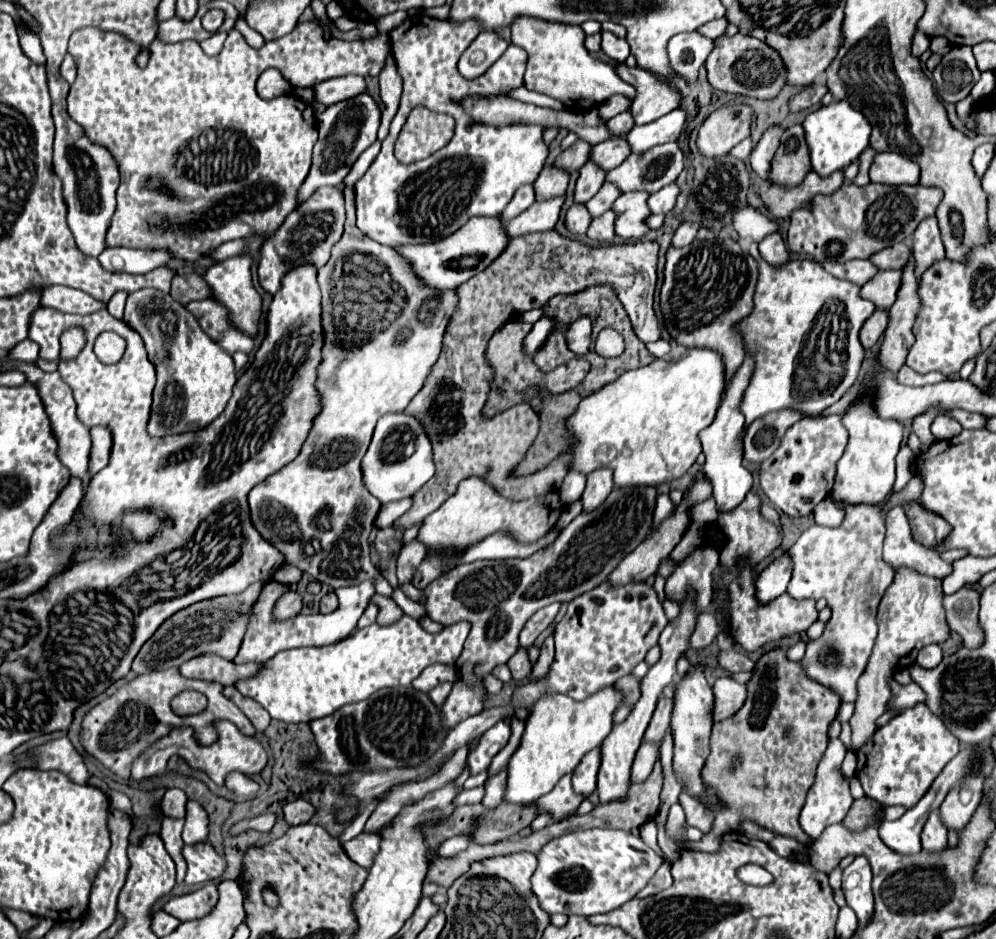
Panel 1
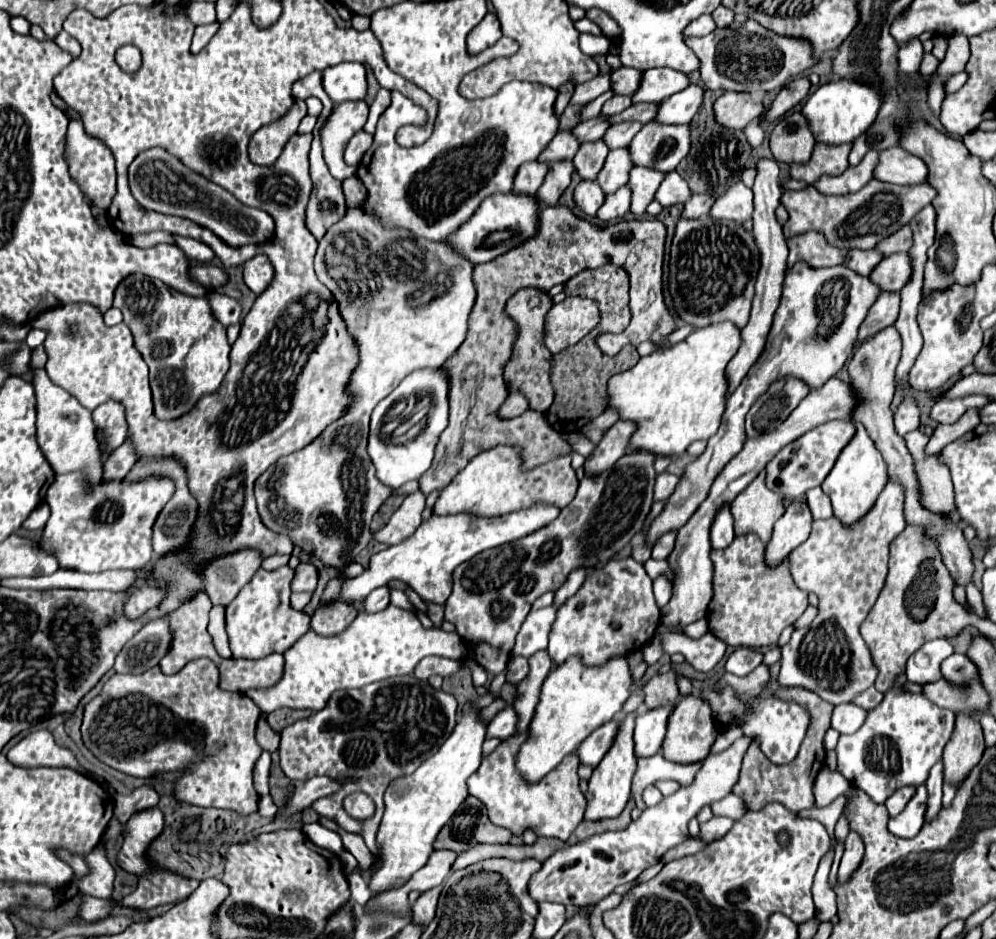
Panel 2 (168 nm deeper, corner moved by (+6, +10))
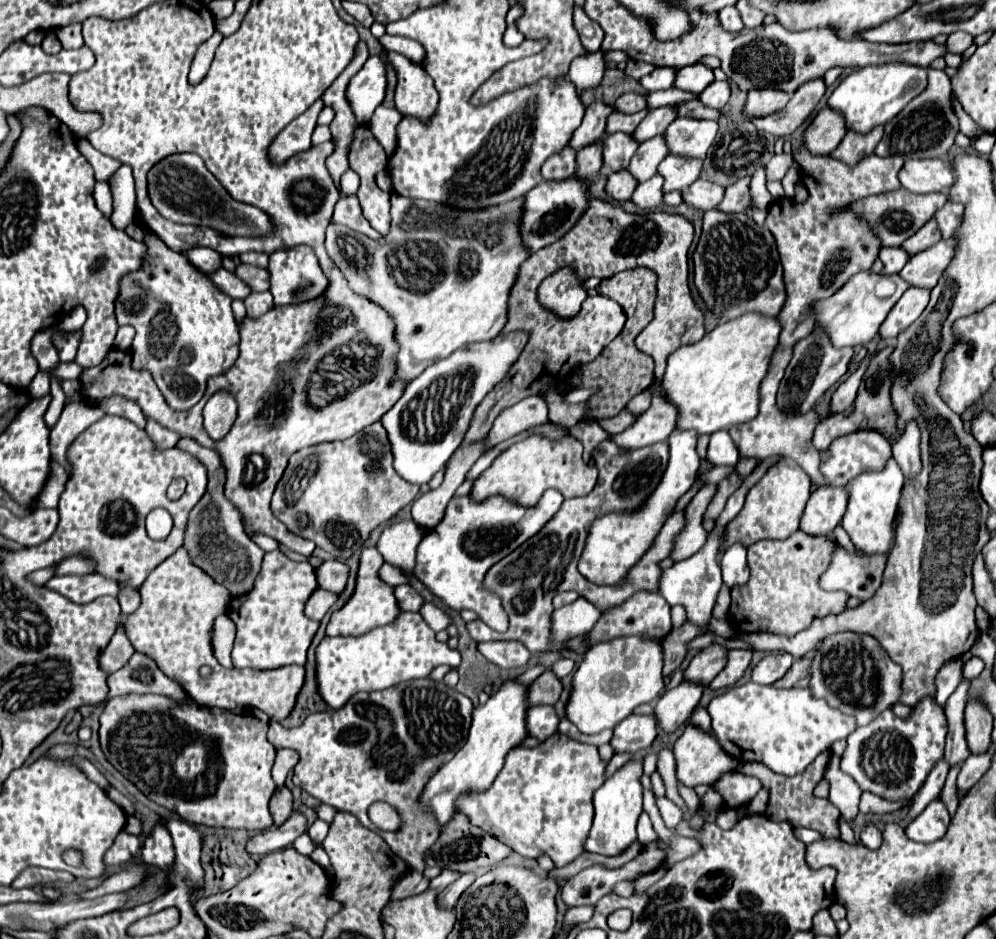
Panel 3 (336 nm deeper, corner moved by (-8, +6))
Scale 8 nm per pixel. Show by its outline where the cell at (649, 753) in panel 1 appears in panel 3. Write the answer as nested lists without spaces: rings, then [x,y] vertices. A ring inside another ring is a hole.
[[[684,680],[676,688],[664,692],[656,704],[658,726],[664,732],[674,732],[680,724],[684,724],[692,710],[698,706],[704,688],[704,684]]]

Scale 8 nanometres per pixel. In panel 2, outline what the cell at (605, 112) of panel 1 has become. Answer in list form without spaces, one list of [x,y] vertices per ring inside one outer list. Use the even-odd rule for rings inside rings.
[[[622,66],[622,68],[614,70],[610,76],[612,92],[618,96],[632,96],[638,90],[640,76],[642,76],[642,72],[636,68],[624,68]]]

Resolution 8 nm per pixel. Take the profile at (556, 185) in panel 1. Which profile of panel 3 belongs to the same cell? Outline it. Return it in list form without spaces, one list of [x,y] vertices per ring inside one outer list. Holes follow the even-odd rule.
[[[592,102],[588,108],[586,108],[586,114],[584,114],[584,120],[580,124],[580,128],[574,132],[572,140],[570,140],[570,146],[574,150],[580,150],[596,140],[600,140],[604,136],[604,130],[606,130],[606,118],[608,114],[614,112],[614,106],[608,106],[604,102]]]

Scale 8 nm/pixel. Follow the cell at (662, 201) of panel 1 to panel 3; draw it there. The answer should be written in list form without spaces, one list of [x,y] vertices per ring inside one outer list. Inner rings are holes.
[[[698,178],[694,184],[690,184],[684,192],[682,198],[688,206],[694,206],[698,210],[712,210],[722,202],[724,196],[724,186],[716,182],[708,182]]]

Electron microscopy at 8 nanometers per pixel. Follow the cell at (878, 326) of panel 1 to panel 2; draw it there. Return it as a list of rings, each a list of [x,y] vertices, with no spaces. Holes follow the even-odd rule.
[[[880,292],[876,304],[868,310],[868,316],[860,326],[858,338],[866,340],[878,334],[882,328],[890,326],[898,318],[898,308],[900,308],[900,296],[896,292]]]

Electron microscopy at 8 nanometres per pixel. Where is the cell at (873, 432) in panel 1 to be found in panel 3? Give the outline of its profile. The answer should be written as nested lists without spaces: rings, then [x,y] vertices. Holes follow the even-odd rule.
[[[890,458],[882,472],[864,472],[848,484],[848,508],[842,518],[842,528],[848,532],[856,550],[866,554],[888,554],[894,542],[892,522],[896,518],[900,490],[904,486],[904,474],[900,466]]]

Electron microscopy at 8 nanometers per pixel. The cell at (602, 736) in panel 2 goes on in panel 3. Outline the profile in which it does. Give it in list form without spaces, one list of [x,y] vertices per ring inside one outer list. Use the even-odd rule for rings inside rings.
[[[630,714],[614,728],[614,738],[610,740],[610,744],[616,752],[640,752],[648,748],[656,736],[658,736],[658,724],[654,714]]]

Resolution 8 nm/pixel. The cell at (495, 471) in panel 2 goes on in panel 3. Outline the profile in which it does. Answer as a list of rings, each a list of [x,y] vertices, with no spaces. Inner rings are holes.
[[[530,434],[504,450],[494,464],[476,478],[470,494],[476,500],[502,494],[514,502],[520,502],[522,506],[534,506],[546,488],[558,490],[564,498],[586,496],[596,486],[596,478],[598,470],[594,464],[584,462],[582,442],[578,438],[568,434],[560,440],[550,440],[542,434]]]

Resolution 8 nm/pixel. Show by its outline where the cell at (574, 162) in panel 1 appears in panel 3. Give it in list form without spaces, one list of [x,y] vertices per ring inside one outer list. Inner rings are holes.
[[[646,108],[642,112],[636,112],[636,114],[620,114],[620,112],[614,110],[608,116],[608,126],[606,126],[608,134],[612,134],[612,132],[628,132],[628,134],[632,134],[636,130],[636,126],[644,120],[644,116],[648,114],[648,110],[650,108]]]

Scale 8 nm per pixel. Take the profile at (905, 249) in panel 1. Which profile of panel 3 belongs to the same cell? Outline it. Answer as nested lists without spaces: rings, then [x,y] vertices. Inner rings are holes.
[[[932,218],[926,226],[922,226],[914,236],[910,236],[902,246],[910,252],[910,254],[916,254],[916,252],[922,252],[930,246],[934,246],[936,242],[942,240],[942,234],[938,230],[938,224],[936,224],[936,218]]]

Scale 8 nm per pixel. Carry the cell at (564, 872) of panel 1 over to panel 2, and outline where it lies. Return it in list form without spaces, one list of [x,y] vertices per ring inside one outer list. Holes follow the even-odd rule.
[[[742,736],[728,750],[724,750],[720,754],[714,754],[714,756],[708,756],[704,766],[702,766],[702,770],[696,774],[696,780],[690,786],[680,788],[676,794],[664,798],[660,804],[656,804],[652,808],[646,808],[640,814],[640,818],[632,820],[626,828],[616,830],[616,832],[594,834],[594,836],[586,838],[584,842],[578,842],[578,844],[572,844],[572,846],[556,850],[550,858],[546,858],[542,862],[542,868],[530,878],[530,896],[536,902],[558,902],[558,904],[564,904],[564,906],[566,904],[574,904],[574,906],[592,906],[594,908],[600,900],[604,900],[608,894],[612,894],[616,886],[636,880],[646,868],[656,864],[664,856],[666,850],[670,850],[672,846],[682,844],[690,836],[688,834],[688,822],[698,814],[698,810],[702,806],[706,806],[706,804],[710,804],[714,800],[720,800],[728,792],[732,792],[732,786],[738,782],[740,762],[742,762],[742,756],[746,754],[748,746],[750,746],[750,738]]]

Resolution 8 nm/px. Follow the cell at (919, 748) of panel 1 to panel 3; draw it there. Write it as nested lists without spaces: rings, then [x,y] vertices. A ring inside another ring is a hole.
[[[924,698],[906,720],[886,710],[872,724],[848,736],[840,768],[854,778],[862,792],[872,792],[884,800],[908,800],[920,790],[932,766],[944,756],[946,732],[944,710],[932,698]]]

